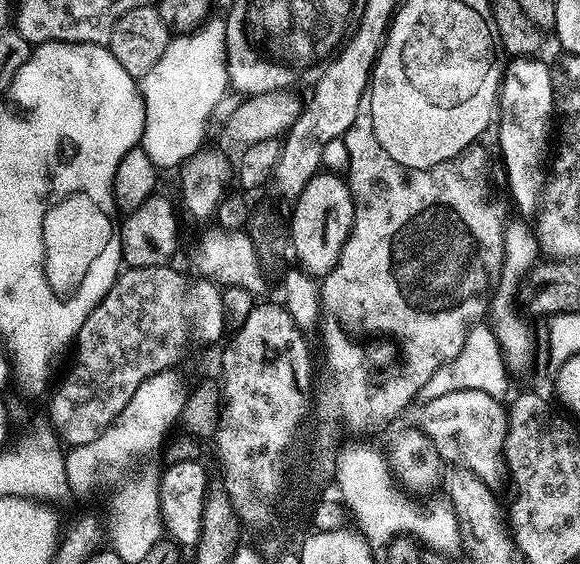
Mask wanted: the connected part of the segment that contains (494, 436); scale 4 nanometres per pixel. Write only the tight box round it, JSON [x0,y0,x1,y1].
[416,389,509,489]

